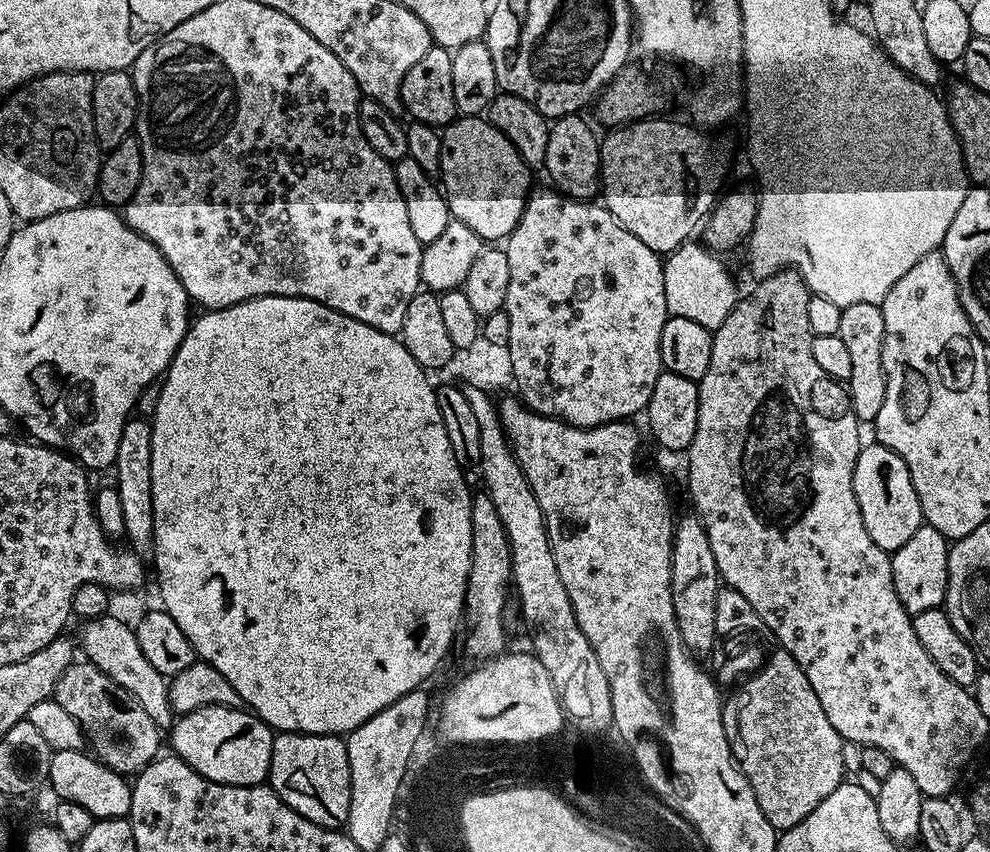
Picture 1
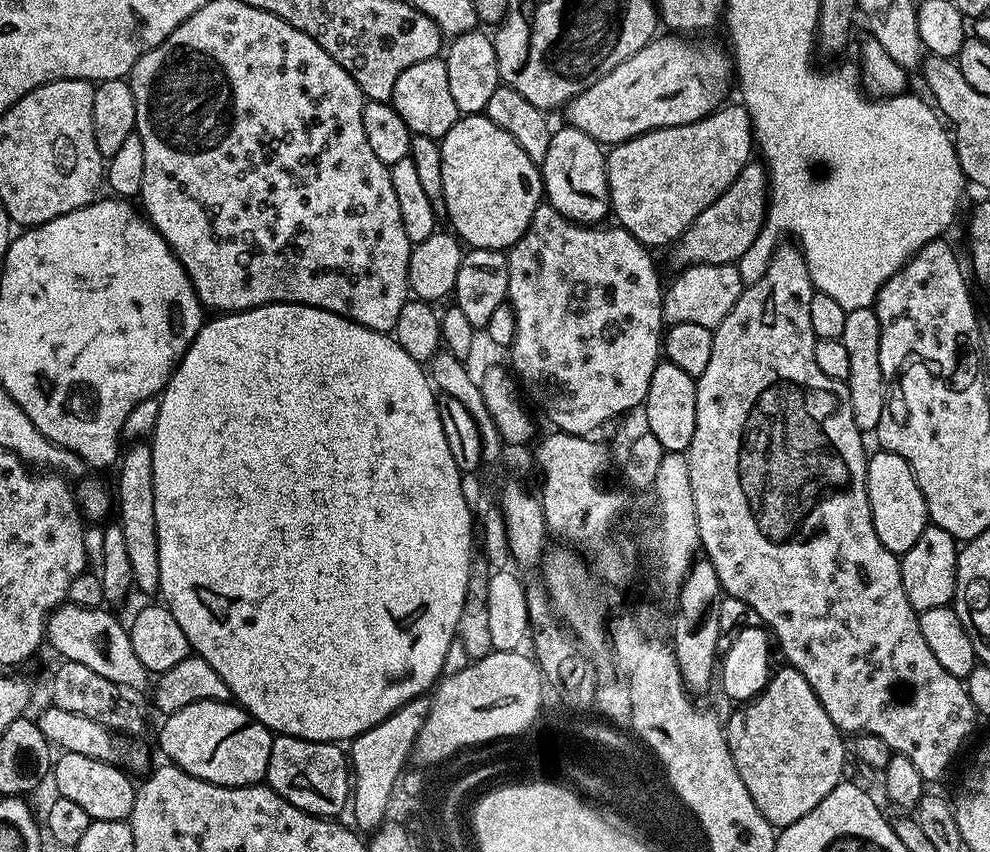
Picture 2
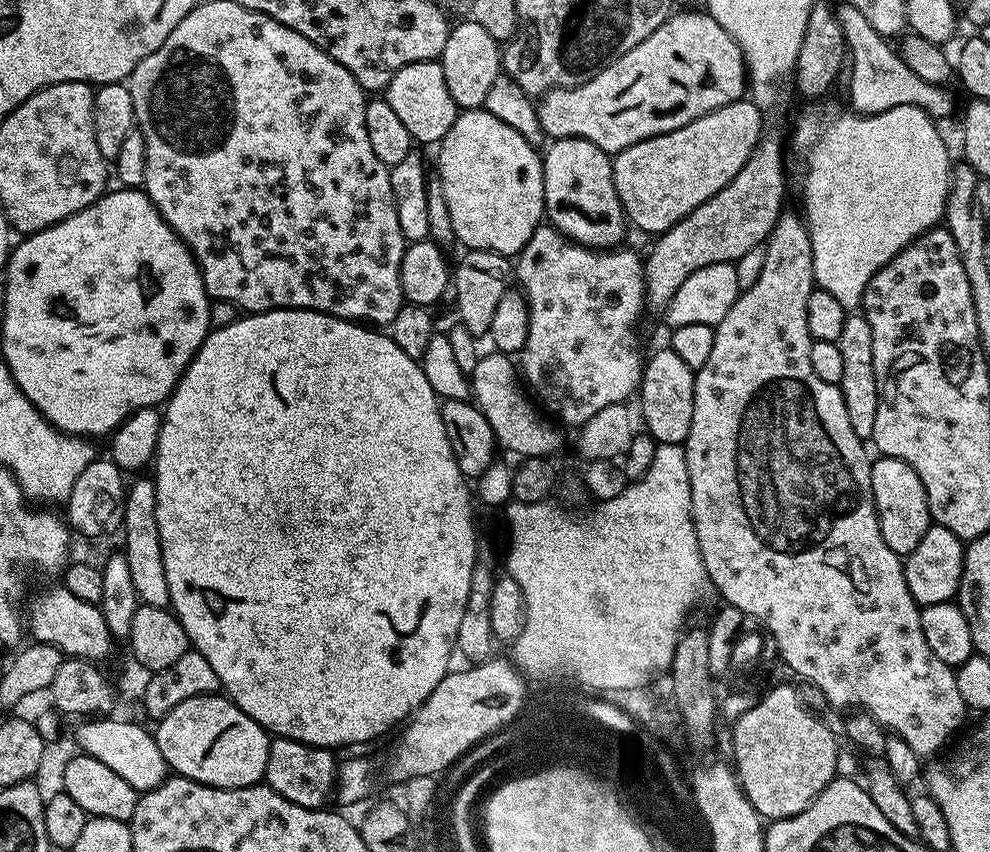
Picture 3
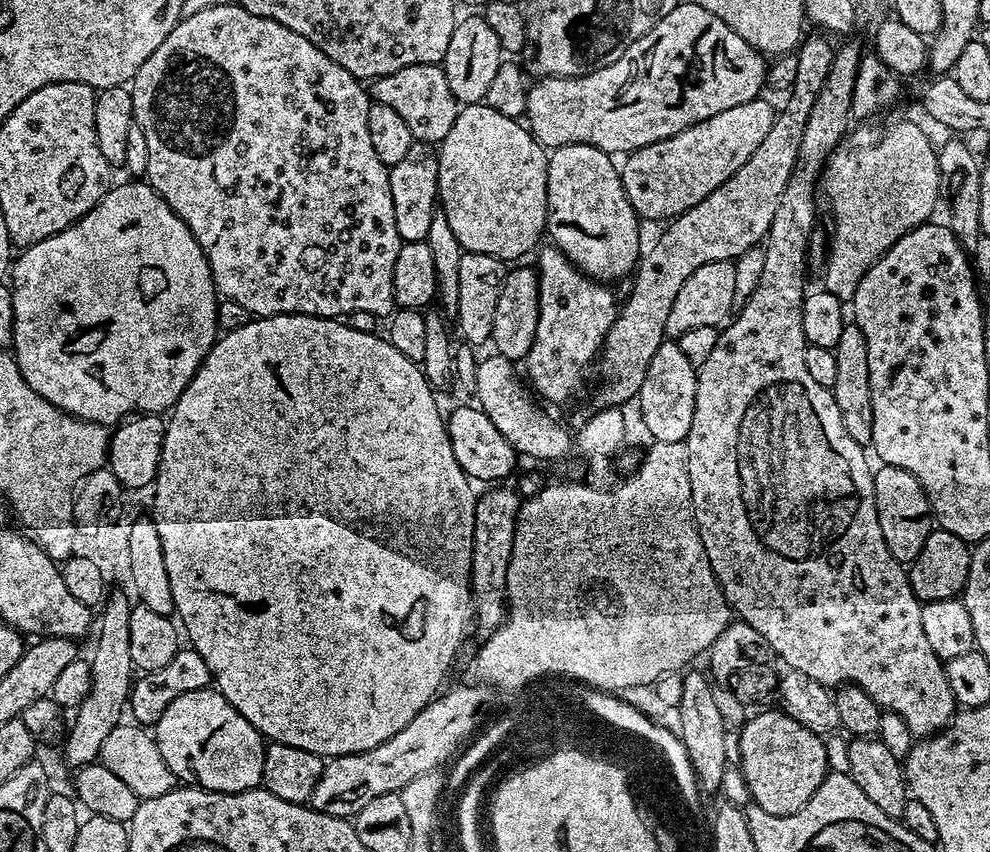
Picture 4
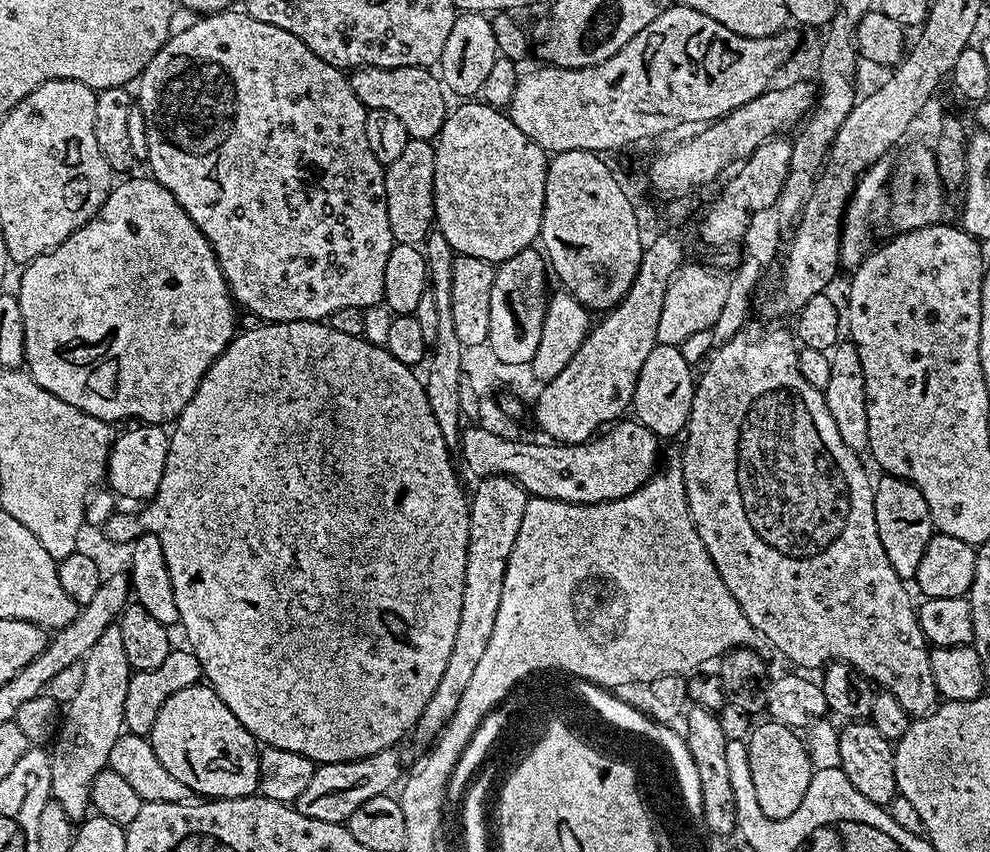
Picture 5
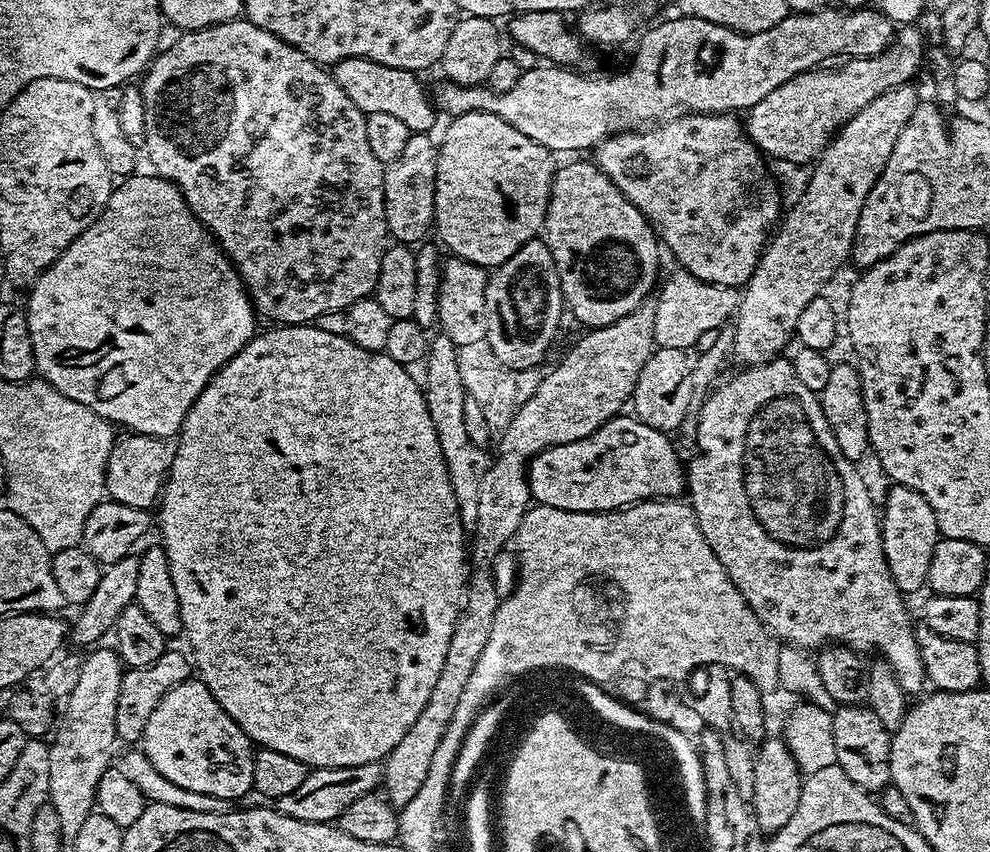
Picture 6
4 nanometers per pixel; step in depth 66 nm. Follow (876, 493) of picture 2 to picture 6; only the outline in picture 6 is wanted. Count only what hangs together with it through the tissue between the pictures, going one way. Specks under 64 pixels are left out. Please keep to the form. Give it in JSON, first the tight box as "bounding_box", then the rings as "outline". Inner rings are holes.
{"bounding_box":[880,484,941,594],"outline":[[[892,484],[889,489],[884,496],[884,508],[882,504],[880,537],[892,581],[900,592],[911,594],[927,585],[930,558],[934,558],[934,546],[941,539],[940,528],[936,525],[934,510],[930,510],[930,502],[926,502],[918,490],[910,490],[901,484]]]}

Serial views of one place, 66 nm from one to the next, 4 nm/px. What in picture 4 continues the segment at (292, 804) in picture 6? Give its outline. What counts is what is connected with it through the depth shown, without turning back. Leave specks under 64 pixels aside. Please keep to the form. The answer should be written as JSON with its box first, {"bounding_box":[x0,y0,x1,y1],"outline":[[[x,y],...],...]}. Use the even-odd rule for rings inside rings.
{"bounding_box":[311,685,489,819],"outline":[[[477,685],[445,689],[433,697],[398,734],[380,743],[374,750],[331,757],[325,763],[318,786],[315,787],[311,807],[332,817],[349,819],[374,798],[399,792],[414,778],[441,769],[441,765],[446,761],[449,763],[475,733],[478,711],[487,702],[489,692],[487,687]]]}

